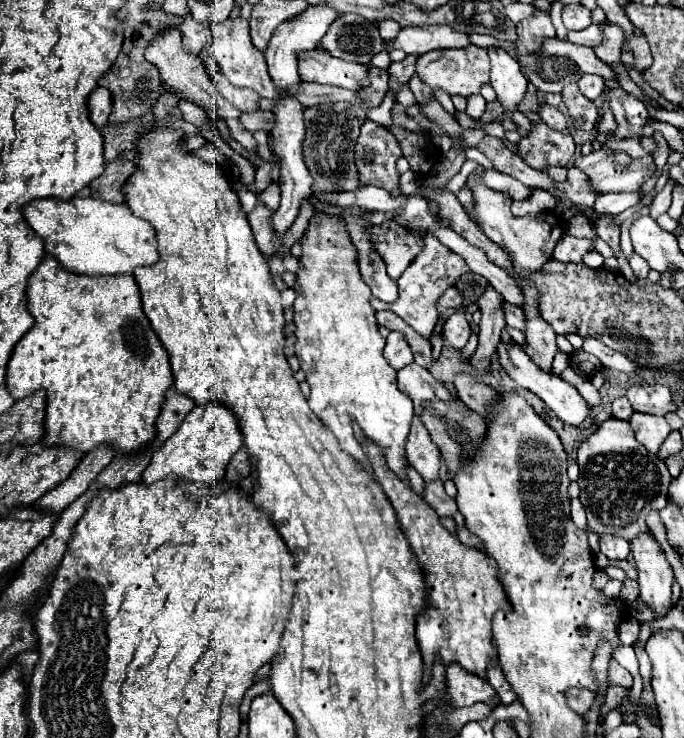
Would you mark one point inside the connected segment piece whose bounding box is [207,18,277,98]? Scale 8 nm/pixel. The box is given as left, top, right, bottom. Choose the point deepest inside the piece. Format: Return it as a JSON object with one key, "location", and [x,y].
{"location":[230,44]}

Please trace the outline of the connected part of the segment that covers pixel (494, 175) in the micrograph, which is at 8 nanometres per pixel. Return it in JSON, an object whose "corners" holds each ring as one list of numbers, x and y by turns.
{"corners":[[485,168,481,174,481,180,487,188,493,188,497,192,505,192,513,200,527,200,531,196,531,190,525,184,521,184,519,180,507,176,495,168]]}

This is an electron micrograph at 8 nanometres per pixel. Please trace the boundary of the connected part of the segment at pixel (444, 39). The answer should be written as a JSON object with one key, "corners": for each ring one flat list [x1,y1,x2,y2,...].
{"corners":[[407,26,401,28,399,36,385,40,385,50,403,50,407,54,425,54,431,50,465,48,469,46,469,34,457,32,451,26]]}

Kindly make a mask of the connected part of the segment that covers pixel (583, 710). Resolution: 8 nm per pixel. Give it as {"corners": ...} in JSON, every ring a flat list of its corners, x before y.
{"corners":[[569,688,567,690,567,704,577,714,587,714,597,702,597,694,585,688]]}

